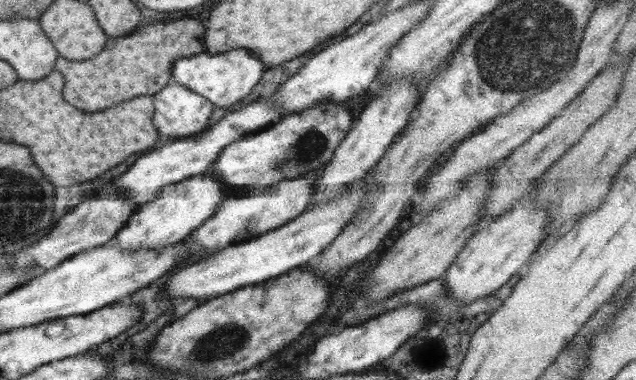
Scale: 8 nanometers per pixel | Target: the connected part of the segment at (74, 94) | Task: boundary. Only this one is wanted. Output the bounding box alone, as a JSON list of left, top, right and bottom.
[54,19,206,113]

